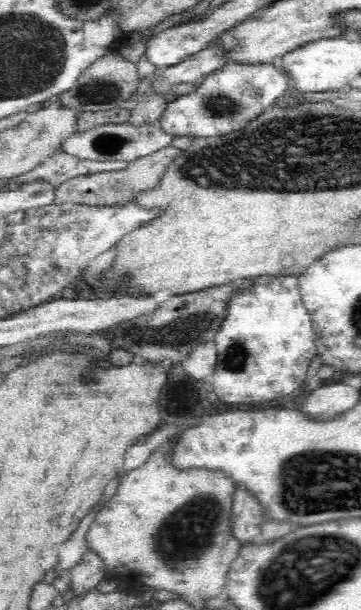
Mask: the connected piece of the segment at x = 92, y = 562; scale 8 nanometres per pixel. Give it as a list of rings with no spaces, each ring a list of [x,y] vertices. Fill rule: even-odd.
[[[87,548],[86,552],[82,554],[80,562],[70,571],[70,586],[75,589],[75,594],[80,594],[84,590],[94,588],[100,580],[106,578],[107,564],[95,550]]]

